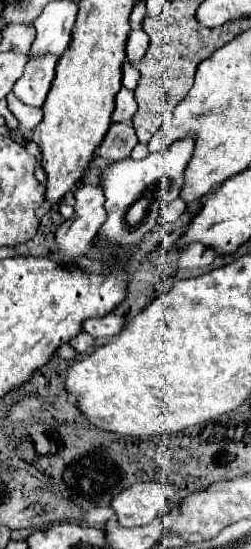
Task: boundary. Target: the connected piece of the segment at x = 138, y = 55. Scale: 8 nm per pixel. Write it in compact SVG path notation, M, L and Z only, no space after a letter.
M133 29L129 33L129 41L127 41L127 59L131 63L139 63L143 59L143 55L147 53L149 47L149 37L143 29Z

